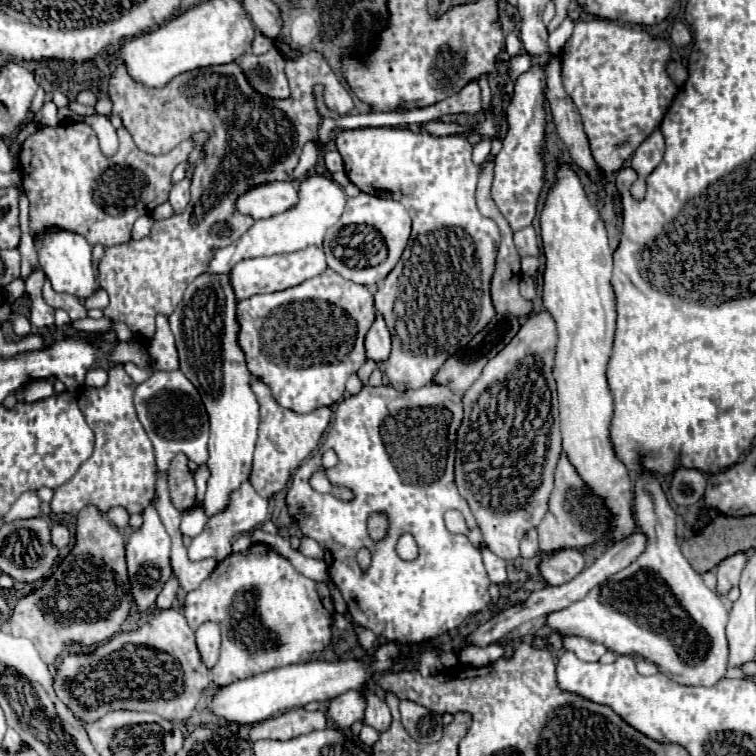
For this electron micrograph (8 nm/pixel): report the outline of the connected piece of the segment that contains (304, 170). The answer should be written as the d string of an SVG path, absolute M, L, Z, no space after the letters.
M308 142L302 149L299 163L291 173L292 179L303 181L311 172L323 173L323 161L319 159L319 151L315 144Z

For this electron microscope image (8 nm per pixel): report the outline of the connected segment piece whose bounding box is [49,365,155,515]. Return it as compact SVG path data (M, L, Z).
M113 365L109 369L109 383L105 387L83 387L79 393L79 409L95 433L95 451L65 485L55 489L49 503L53 513L77 515L91 503L97 505L101 513L107 513L117 505L125 507L129 513L143 513L143 509L151 505L155 495L155 457L153 445L135 413L133 389L135 383L125 373L123 365Z

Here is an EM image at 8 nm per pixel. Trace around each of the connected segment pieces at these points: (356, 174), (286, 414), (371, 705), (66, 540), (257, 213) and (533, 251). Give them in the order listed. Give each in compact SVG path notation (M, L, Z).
M363 127L339 131L335 145L343 157L345 173L351 183L363 193L397 199L413 219L413 231L403 257L377 289L375 307L385 317L393 337L393 349L385 361L389 383L399 391L419 389L433 381L433 375L445 359L457 353L457 345L459 349L465 347L495 317L489 283L499 247L499 229L493 219L481 217L473 201L477 169L471 161L471 143L461 135L435 137L427 131L413 133L409 129Z
M255 377L251 381L251 387L261 405L261 425L259 425L259 439L255 445L249 481L261 497L269 499L275 493L285 489L291 473L297 471L301 461L307 455L311 455L311 451L319 445L319 439L331 421L331 409L321 407L321 409L315 409L313 413L305 413L305 415L293 413L291 409L283 409L281 405L277 405L277 401L273 401L269 387L261 379Z
M365 689L365 695L367 695L367 709L365 709L363 723L375 727L379 733L387 731L391 725L391 713L389 713L387 703L383 699L379 699L377 695L369 693L367 689Z
M53 525L51 527L51 541L55 547L67 547L71 543L71 533L65 525Z
M269 181L269 185L257 185L237 199L237 211L251 215L253 219L265 219L275 213L283 213L297 203L297 189L289 181Z
M525 227L515 233L515 247L521 257L525 255L539 255L539 245L537 245L537 235L533 227Z

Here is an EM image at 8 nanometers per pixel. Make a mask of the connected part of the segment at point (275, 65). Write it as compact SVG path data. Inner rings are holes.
M271 49L265 55L253 55L245 53L239 61L249 85L265 97L271 99L287 99L289 97L289 85L285 77L285 57L279 53L279 49Z

